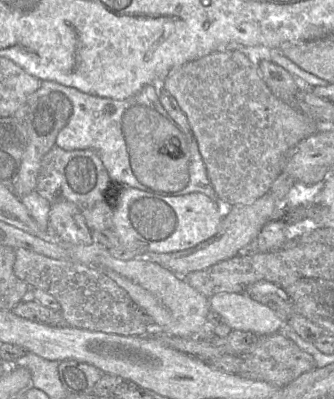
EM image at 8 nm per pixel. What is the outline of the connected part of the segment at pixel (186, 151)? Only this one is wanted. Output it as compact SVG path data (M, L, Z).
M44 80L28 97L27 104L34 103L51 92L64 94L72 105L72 113L58 133L55 145L65 151L93 149L111 180L163 196L198 192L218 201L207 176L197 140L192 131L184 131L166 112L159 100L160 85L148 84L130 98L115 100Z

